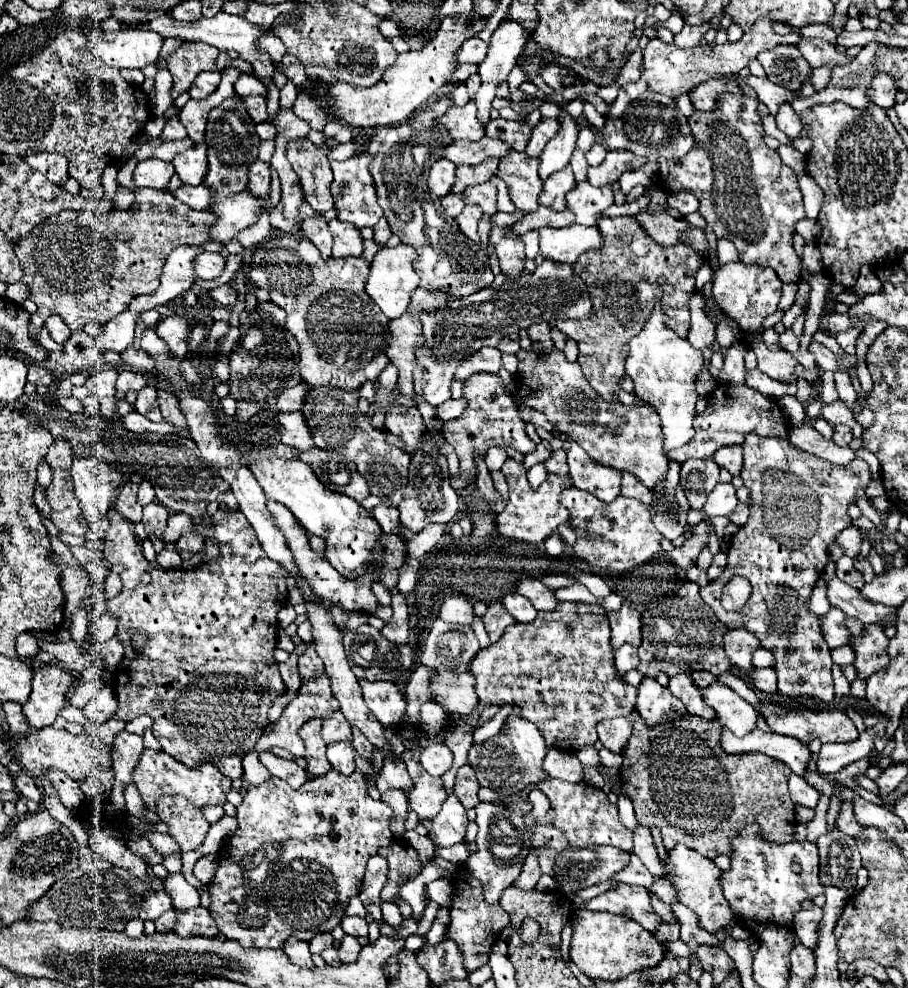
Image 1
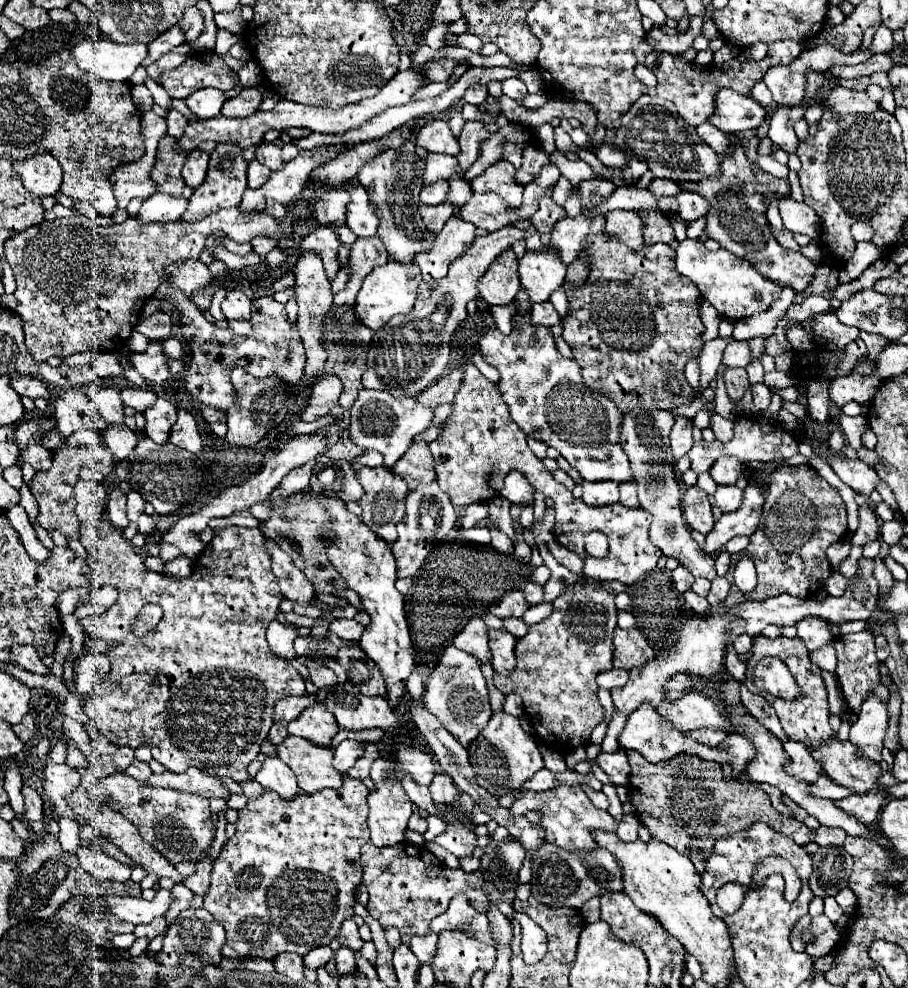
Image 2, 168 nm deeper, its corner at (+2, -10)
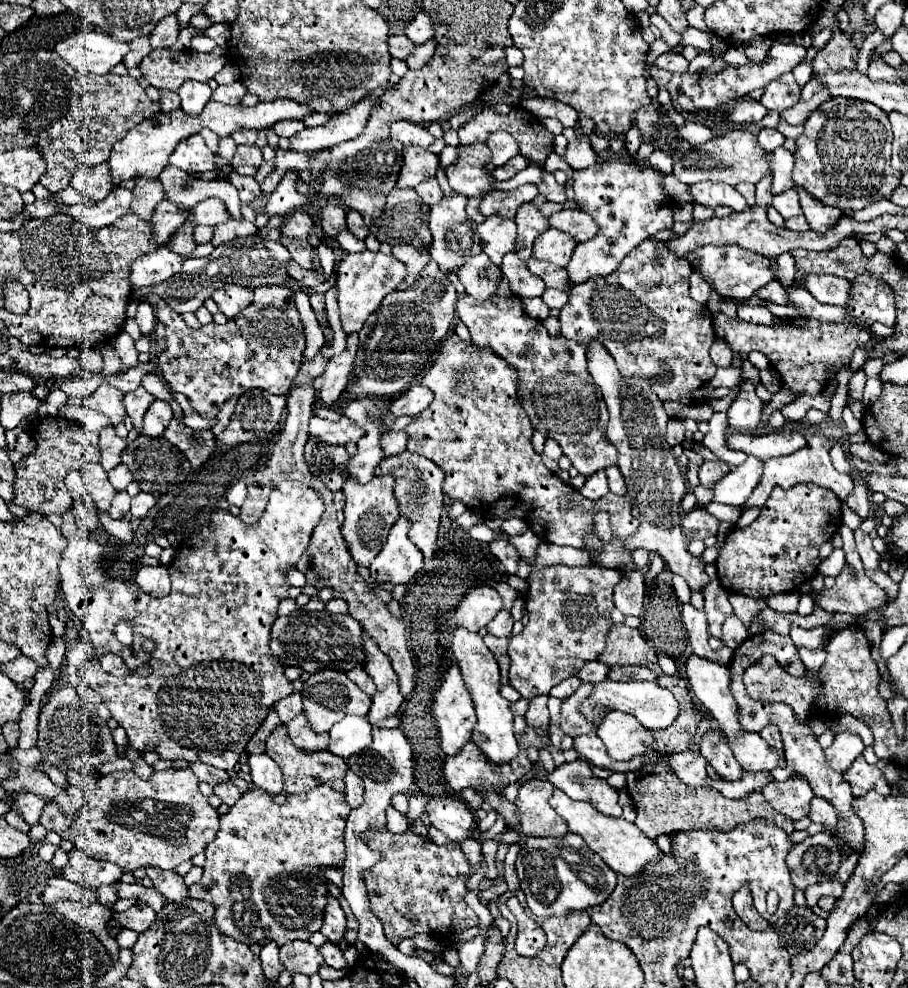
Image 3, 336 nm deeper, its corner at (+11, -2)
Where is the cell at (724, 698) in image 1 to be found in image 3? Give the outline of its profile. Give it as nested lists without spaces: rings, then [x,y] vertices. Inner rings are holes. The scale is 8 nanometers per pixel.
[[[607,678],[603,682],[597,682],[595,690],[579,704],[579,712],[589,722],[595,722],[601,708],[633,714],[647,730],[667,728],[679,716],[679,704],[667,688],[659,688],[657,682],[641,682],[641,680],[637,680],[637,682],[613,682]]]

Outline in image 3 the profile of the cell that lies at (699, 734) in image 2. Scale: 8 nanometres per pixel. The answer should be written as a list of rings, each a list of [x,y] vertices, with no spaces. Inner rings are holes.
[[[709,730],[703,740],[701,740],[701,754],[705,756],[707,764],[713,766],[713,770],[723,778],[723,780],[739,780],[743,770],[737,764],[733,752],[729,752],[729,748],[725,748],[725,744],[721,744],[721,740],[717,740],[717,736],[713,736],[713,730]]]

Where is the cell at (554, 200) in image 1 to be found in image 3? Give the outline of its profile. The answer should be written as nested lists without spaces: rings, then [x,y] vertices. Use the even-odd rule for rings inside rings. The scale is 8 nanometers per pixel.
[[[529,202],[529,204],[523,204],[517,210],[515,224],[517,224],[515,254],[521,260],[529,260],[529,256],[533,254],[533,242],[535,242],[535,238],[541,232],[547,230],[547,218]]]

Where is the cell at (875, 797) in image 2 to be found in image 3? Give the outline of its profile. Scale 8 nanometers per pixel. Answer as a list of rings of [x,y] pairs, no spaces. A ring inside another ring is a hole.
[[[815,796],[809,804],[809,818],[811,822],[819,822],[827,830],[831,830],[833,824],[837,822],[837,812],[833,812],[833,806],[829,806],[829,802]]]

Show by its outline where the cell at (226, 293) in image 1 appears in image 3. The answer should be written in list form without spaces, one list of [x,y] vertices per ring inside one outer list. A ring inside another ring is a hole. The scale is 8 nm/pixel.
[[[225,284],[225,286],[219,288],[217,292],[213,292],[211,298],[217,302],[219,310],[221,310],[227,318],[233,318],[233,316],[237,316],[245,306],[249,306],[249,304],[253,302],[253,290],[251,290],[251,288],[237,286],[237,284]]]

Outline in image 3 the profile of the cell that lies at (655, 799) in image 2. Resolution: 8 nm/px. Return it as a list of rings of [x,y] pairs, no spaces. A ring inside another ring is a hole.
[[[647,764],[639,772],[627,774],[627,792],[633,800],[637,818],[635,824],[641,828],[643,834],[649,838],[657,838],[661,834],[677,832],[677,830],[721,830],[731,832],[735,826],[751,822],[755,818],[773,820],[779,828],[787,834],[793,832],[793,822],[785,816],[779,816],[771,804],[763,798],[761,792],[753,792],[741,800],[729,800],[721,792],[713,790],[711,786],[689,788],[685,786],[667,764]]]

